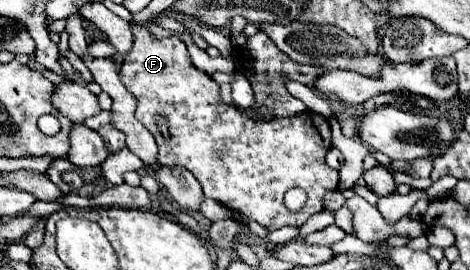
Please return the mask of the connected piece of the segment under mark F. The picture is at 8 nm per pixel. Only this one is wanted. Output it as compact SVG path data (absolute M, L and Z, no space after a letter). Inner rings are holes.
M137 27L133 49L125 57L125 63L121 67L121 81L137 99L135 117L151 131L159 145L159 161L163 165L181 165L189 169L201 183L205 197L243 213L247 219L257 221L265 229L275 231L285 225L301 227L313 213L319 213L323 209L323 195L327 191L337 189L339 173L325 163L325 153L331 147L331 127L325 117L311 111L303 111L295 117L261 119L251 117L235 105L227 105L219 95L219 85L209 75L191 65L189 51L181 39L169 37L155 41L145 29ZM157 115L163 115L167 119L169 139L165 139L155 127ZM293 187L301 187L309 195L307 205L301 213L291 213L283 205L283 195Z

